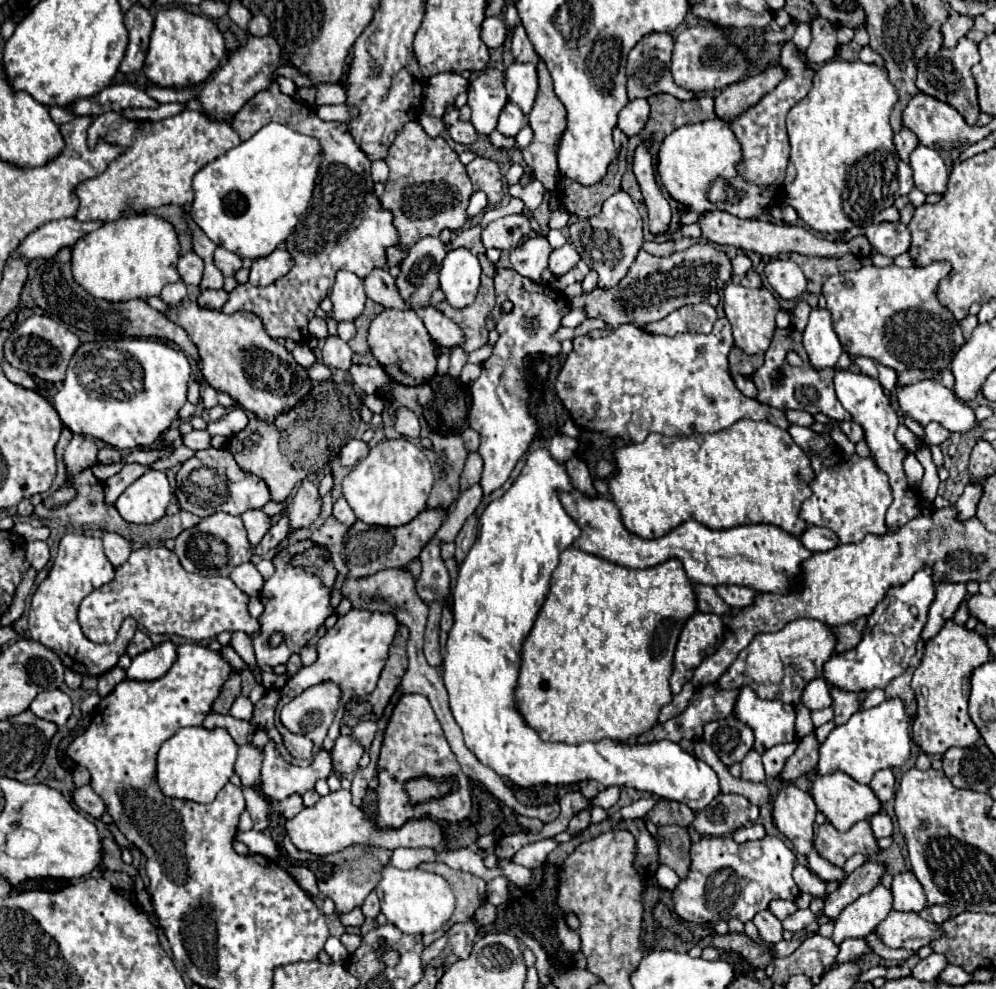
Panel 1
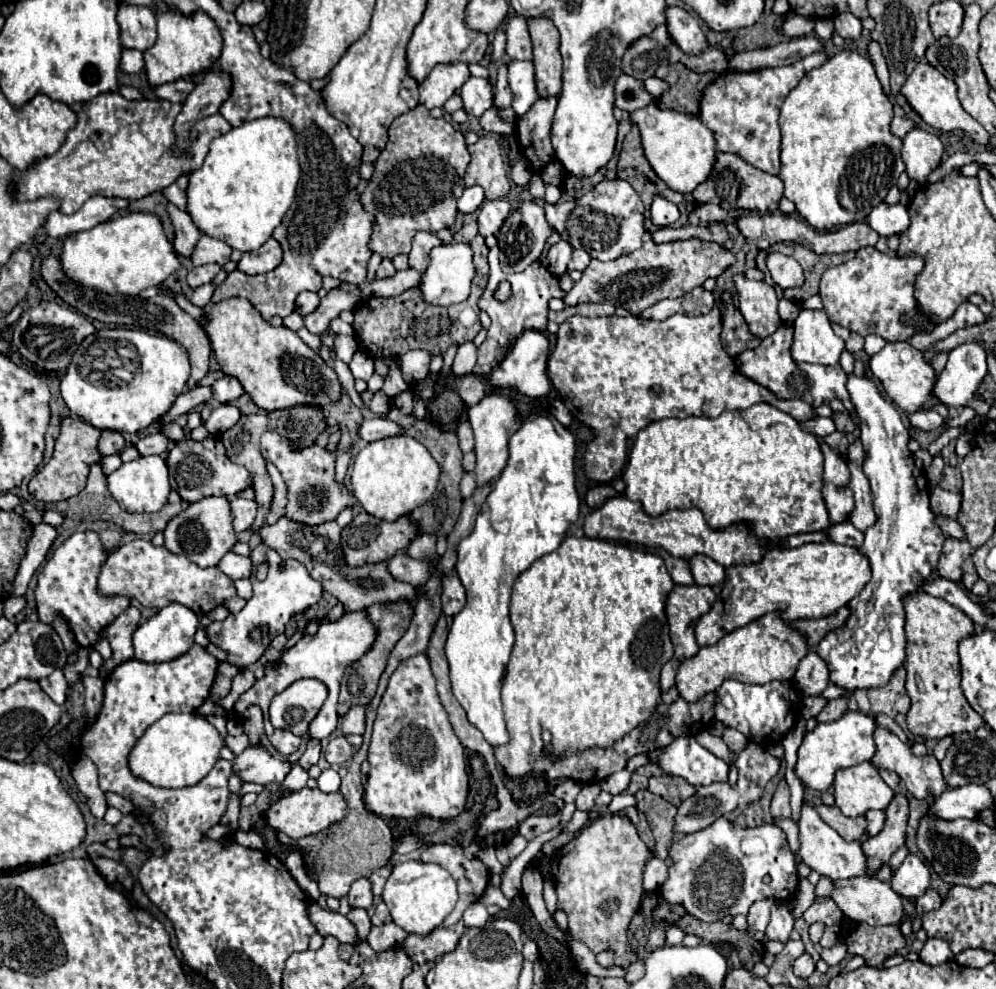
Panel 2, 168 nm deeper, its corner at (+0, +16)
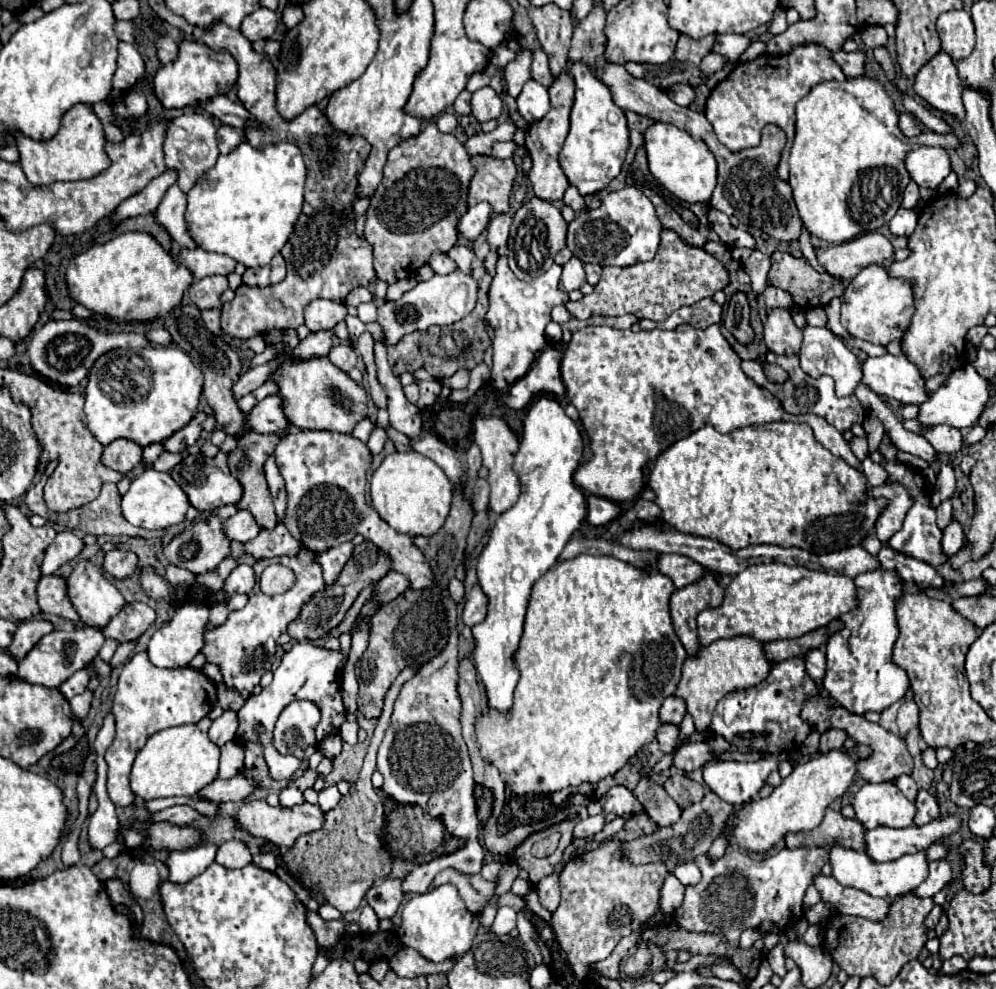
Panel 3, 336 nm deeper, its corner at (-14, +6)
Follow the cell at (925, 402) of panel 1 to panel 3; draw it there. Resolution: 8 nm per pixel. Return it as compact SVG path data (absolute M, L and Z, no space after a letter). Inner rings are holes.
M904 354L868 358L862 364L862 372L862 382L868 384L876 394L890 396L904 406L920 406L932 396L932 392L926 390L926 378L920 374L920 368Z

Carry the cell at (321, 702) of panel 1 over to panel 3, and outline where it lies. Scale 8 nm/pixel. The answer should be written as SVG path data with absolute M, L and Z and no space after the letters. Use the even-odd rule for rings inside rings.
M296 700L284 708L274 728L274 746L282 754L294 754L302 760L302 766L294 774L296 778L308 769L308 758L318 748L314 730L320 722L320 708L308 700Z

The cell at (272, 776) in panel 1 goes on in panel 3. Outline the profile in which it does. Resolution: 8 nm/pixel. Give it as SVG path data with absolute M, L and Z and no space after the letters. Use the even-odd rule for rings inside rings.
M236 774L234 778L230 780L222 780L222 778L216 778L214 782L210 782L206 788L202 788L196 796L196 800L200 798L206 798L210 802L216 802L216 804L222 804L222 802L236 802L236 800L244 800L246 796L250 796L258 786L258 782L254 778L248 778L246 774Z

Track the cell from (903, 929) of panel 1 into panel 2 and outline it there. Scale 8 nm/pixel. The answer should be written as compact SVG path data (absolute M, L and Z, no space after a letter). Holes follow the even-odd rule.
M870 876L862 878L850 878L850 880L832 880L832 900L836 906L844 912L846 918L854 922L868 922L872 926L886 926L886 924L898 924L904 918L902 912L902 898L890 888L888 882L880 882Z

